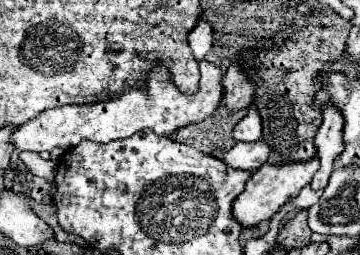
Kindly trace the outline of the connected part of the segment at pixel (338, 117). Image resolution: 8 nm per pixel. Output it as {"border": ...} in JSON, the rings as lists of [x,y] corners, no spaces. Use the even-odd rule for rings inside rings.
{"border":[[[328,105],[324,107],[324,121],[314,137],[314,145],[320,157],[320,169],[316,171],[310,187],[312,189],[324,189],[330,173],[334,169],[334,159],[344,151],[344,141],[342,141],[342,129],[344,129],[344,115],[338,107]]]}

